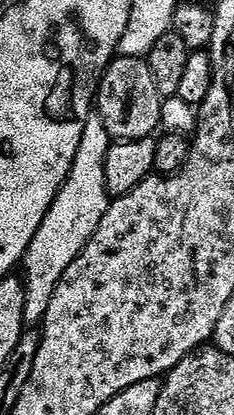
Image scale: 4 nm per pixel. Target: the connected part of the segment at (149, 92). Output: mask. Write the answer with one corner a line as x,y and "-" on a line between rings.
116,56
107,66
99,81
97,117
105,123
109,135
115,141
132,141
150,137
161,125
161,107
164,98
153,83
153,71
141,57

